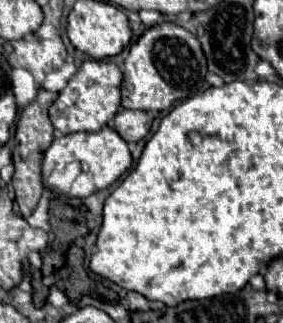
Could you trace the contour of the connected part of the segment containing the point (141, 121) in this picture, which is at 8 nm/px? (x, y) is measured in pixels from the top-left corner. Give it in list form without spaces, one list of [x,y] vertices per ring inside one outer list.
[[[120,109],[118,115],[114,117],[116,123],[116,131],[120,133],[120,137],[128,143],[136,143],[140,139],[144,139],[150,131],[152,119],[146,111],[132,111],[132,109]]]

